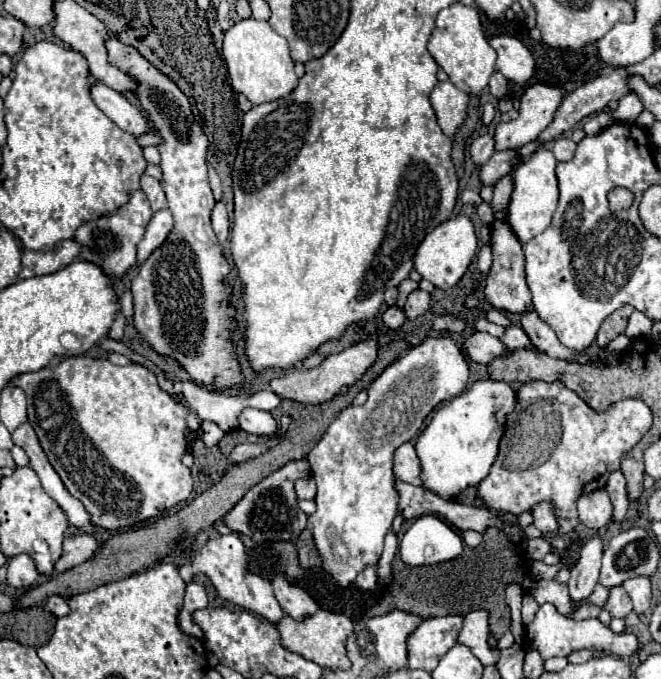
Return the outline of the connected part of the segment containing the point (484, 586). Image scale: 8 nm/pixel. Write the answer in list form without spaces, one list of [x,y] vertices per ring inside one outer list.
[[[489,527],[483,533],[483,543],[477,549],[465,549],[459,557],[431,565],[407,567],[399,555],[393,559],[393,579],[377,603],[369,609],[369,617],[385,615],[393,609],[415,613],[423,619],[439,615],[467,615],[473,609],[489,611],[489,627],[495,639],[501,639],[511,627],[511,609],[505,601],[509,583],[523,583],[529,577],[529,561],[519,543],[513,543],[503,529]]]

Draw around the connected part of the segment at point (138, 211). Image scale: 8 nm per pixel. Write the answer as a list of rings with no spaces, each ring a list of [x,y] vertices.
[[[135,191],[129,199],[129,203],[125,203],[123,207],[119,207],[115,213],[99,217],[93,223],[81,225],[75,233],[75,239],[81,243],[81,259],[97,263],[99,267],[103,267],[105,273],[113,275],[115,279],[121,279],[133,265],[135,265],[135,245],[141,241],[145,227],[151,219],[153,211],[149,207],[149,201],[145,199],[143,191]]]

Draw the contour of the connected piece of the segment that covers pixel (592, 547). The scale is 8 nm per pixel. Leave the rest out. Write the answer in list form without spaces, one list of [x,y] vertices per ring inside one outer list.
[[[593,535],[583,545],[577,563],[571,567],[571,579],[567,585],[573,601],[589,597],[593,587],[597,585],[601,569],[601,553],[603,553],[603,539],[599,535]]]

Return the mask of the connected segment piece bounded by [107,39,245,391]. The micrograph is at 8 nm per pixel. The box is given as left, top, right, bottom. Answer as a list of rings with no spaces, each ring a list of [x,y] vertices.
[[[107,39],[107,51],[109,51],[109,61],[129,73],[137,83],[137,97],[141,105],[149,113],[149,121],[153,123],[155,131],[165,139],[163,145],[159,145],[161,153],[161,171],[163,171],[163,191],[169,201],[169,209],[175,217],[175,227],[165,239],[165,243],[151,253],[151,257],[139,267],[133,283],[131,283],[131,293],[133,293],[133,305],[135,305],[135,315],[133,315],[133,325],[137,333],[153,347],[163,357],[175,359],[187,373],[189,377],[199,383],[199,385],[211,385],[219,391],[233,389],[245,383],[245,375],[241,371],[241,365],[237,361],[235,345],[231,335],[237,331],[237,309],[231,305],[231,291],[233,287],[229,285],[229,273],[231,265],[227,263],[223,249],[213,233],[211,227],[211,209],[215,205],[209,181],[207,181],[207,147],[209,141],[201,127],[197,125],[187,97],[179,91],[177,85],[173,85],[163,73],[159,73],[149,61],[145,61],[133,47],[121,43],[119,39]]]

